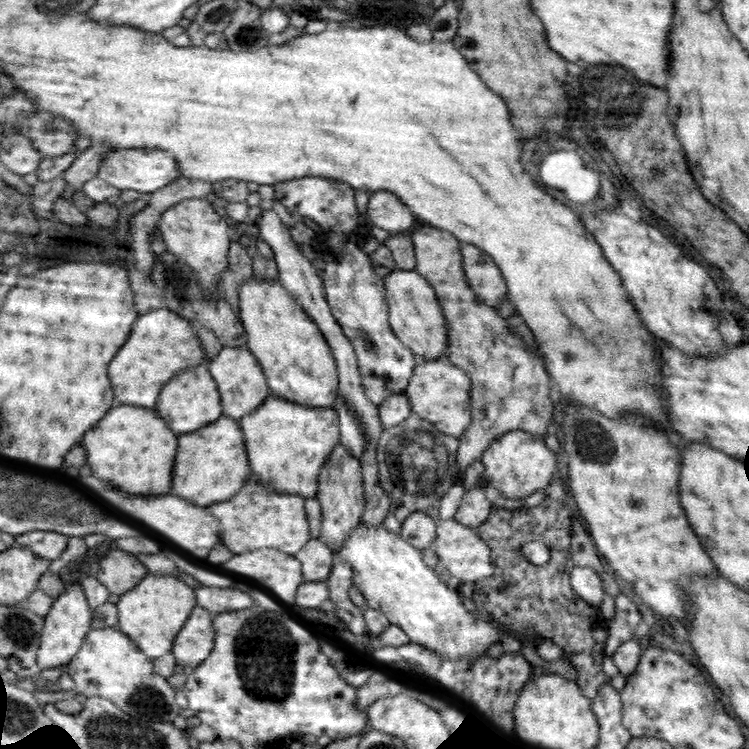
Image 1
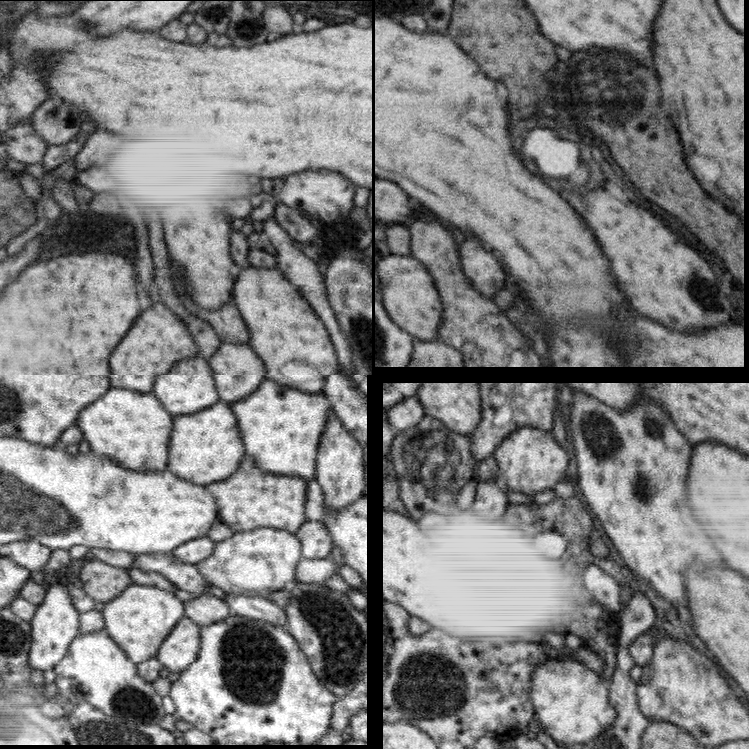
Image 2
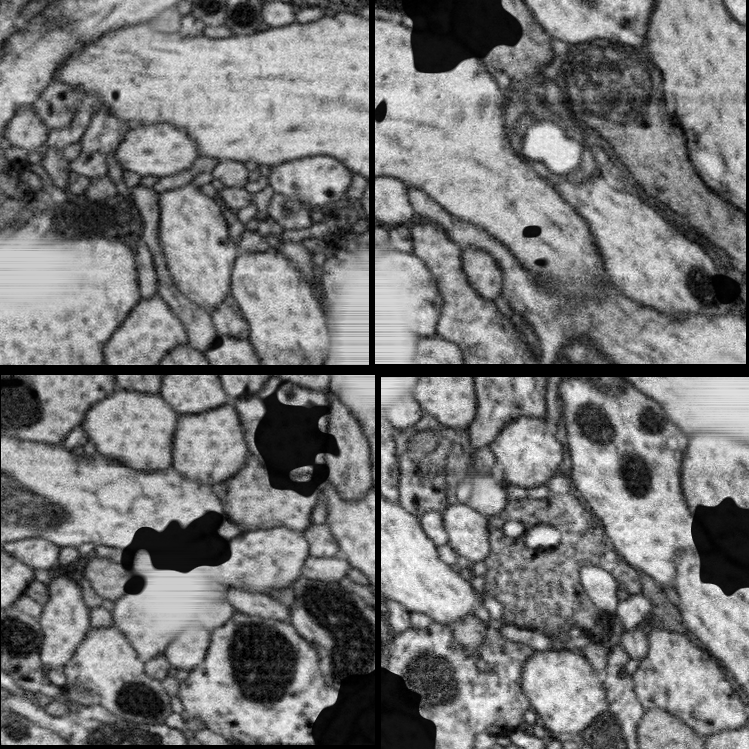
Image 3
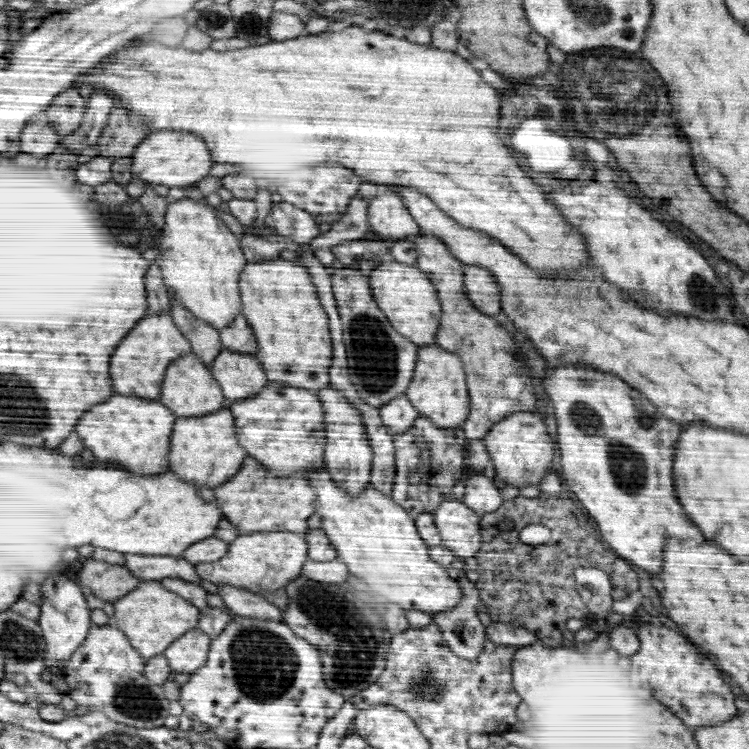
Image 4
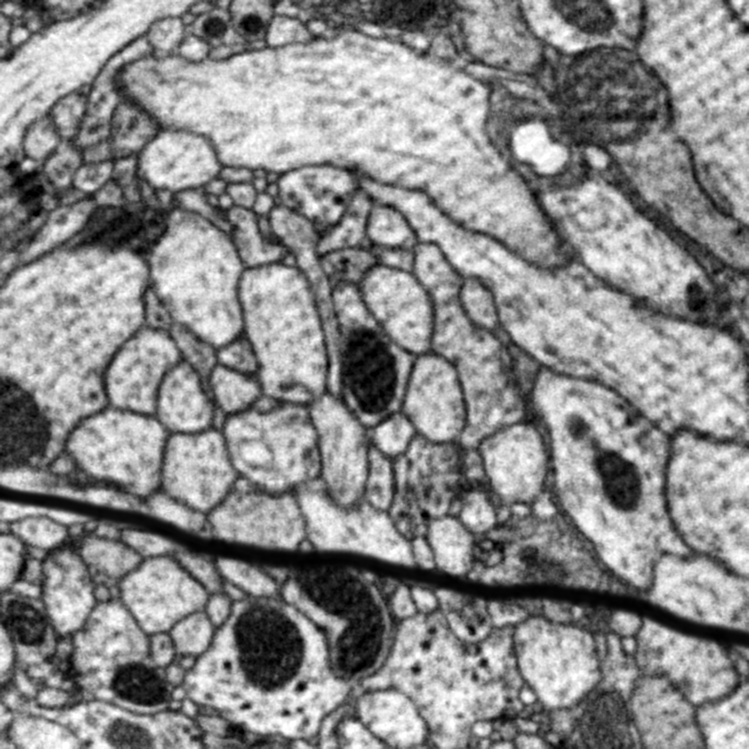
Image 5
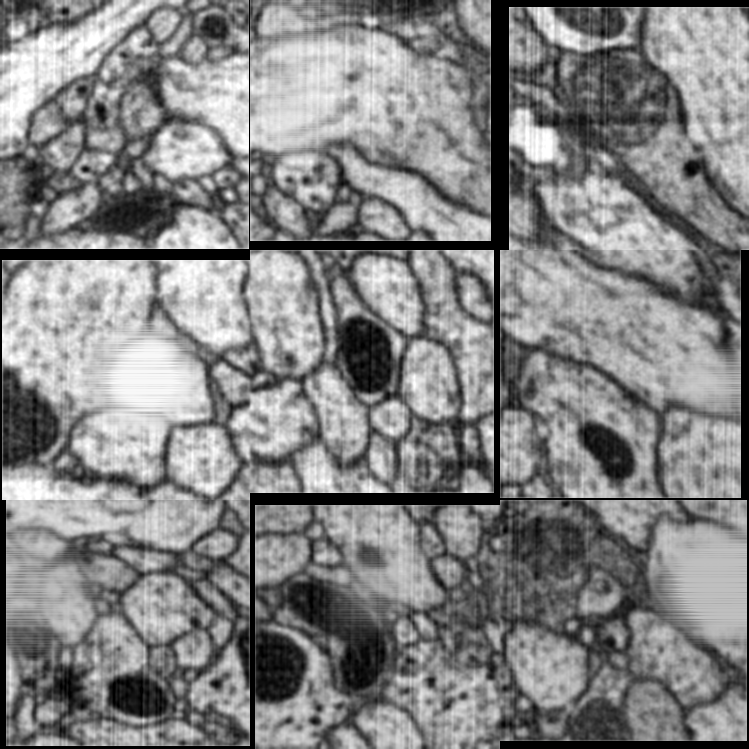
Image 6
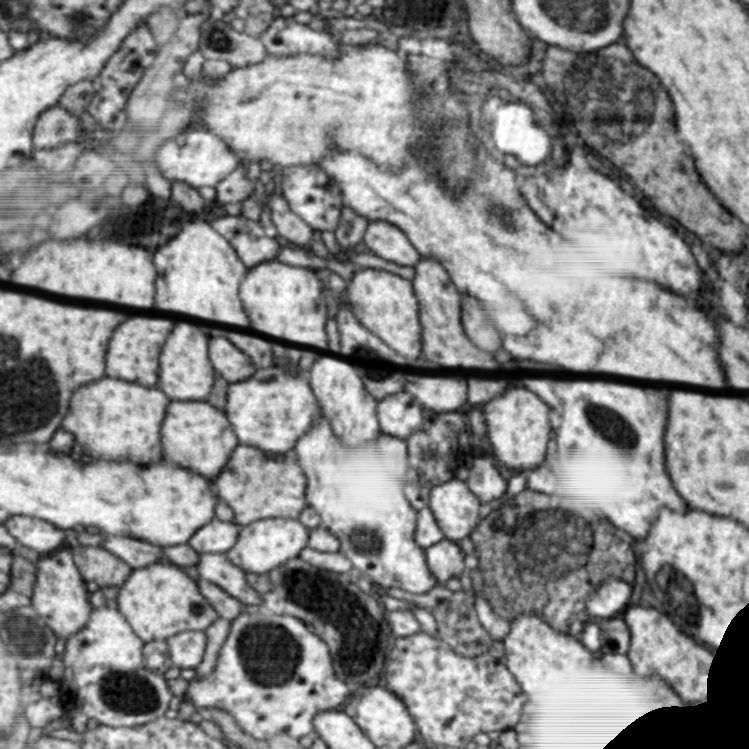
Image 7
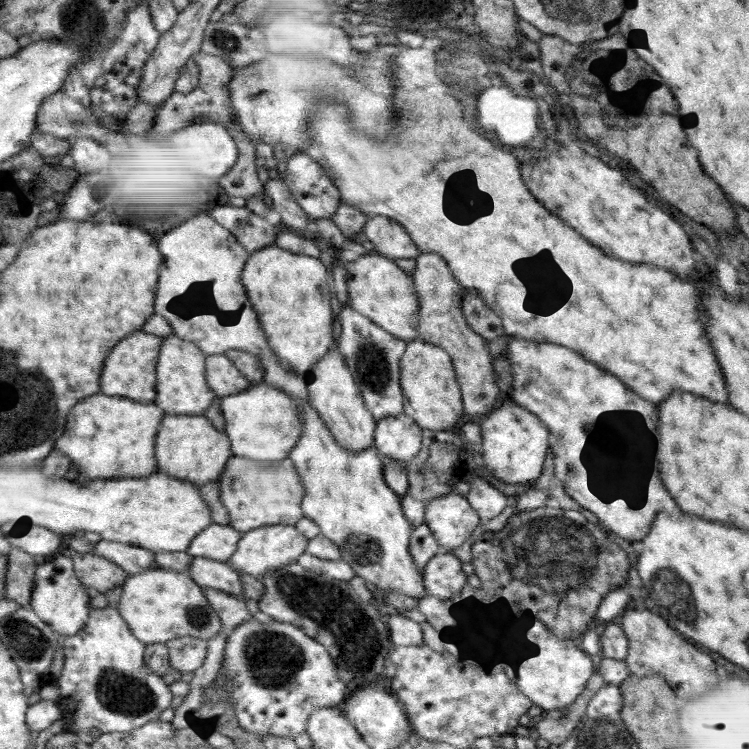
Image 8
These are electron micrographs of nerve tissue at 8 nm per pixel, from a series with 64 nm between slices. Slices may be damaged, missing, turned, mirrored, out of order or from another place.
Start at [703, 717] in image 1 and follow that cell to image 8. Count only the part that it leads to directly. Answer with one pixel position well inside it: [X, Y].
[655, 649]

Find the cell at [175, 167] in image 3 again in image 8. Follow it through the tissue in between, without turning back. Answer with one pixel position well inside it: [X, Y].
[208, 149]

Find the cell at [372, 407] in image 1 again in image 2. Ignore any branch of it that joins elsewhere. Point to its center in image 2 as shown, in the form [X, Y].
[301, 270]

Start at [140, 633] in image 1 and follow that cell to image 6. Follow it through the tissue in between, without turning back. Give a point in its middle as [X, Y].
[164, 607]

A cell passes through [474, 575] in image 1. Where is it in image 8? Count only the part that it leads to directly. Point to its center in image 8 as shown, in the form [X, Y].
[452, 518]

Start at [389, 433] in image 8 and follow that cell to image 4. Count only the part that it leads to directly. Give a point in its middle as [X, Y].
[397, 416]

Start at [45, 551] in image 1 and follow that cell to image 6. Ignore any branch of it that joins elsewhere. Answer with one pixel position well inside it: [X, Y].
[71, 609]

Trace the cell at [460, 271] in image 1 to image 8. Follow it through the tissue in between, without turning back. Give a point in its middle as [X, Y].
[442, 322]

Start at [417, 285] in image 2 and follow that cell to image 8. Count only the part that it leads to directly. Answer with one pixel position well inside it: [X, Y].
[377, 288]

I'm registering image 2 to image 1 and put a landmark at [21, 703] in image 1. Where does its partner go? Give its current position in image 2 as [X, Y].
[9, 707]

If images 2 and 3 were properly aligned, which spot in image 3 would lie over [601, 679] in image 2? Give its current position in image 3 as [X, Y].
[599, 673]

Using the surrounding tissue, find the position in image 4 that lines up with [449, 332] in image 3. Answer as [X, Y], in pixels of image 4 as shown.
[452, 343]

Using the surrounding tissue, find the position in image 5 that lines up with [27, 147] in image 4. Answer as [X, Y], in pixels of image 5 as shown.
[25, 154]

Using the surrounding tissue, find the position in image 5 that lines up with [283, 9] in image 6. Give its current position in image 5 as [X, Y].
[291, 21]

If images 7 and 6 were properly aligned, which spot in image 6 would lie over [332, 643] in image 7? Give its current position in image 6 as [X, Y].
[336, 654]

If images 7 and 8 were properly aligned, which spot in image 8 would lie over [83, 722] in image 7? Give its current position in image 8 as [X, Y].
[83, 725]

